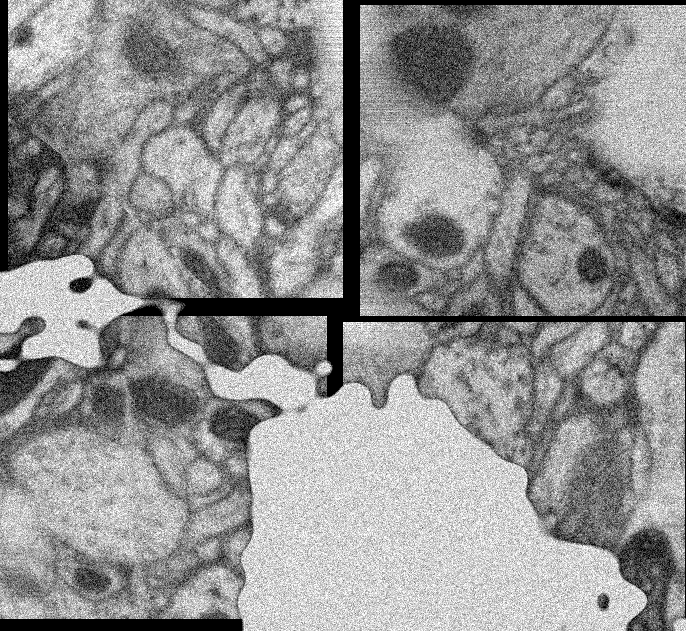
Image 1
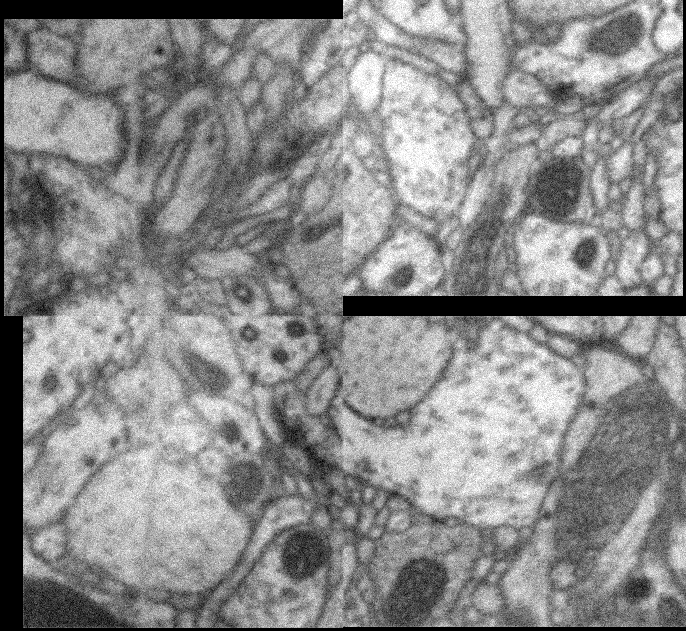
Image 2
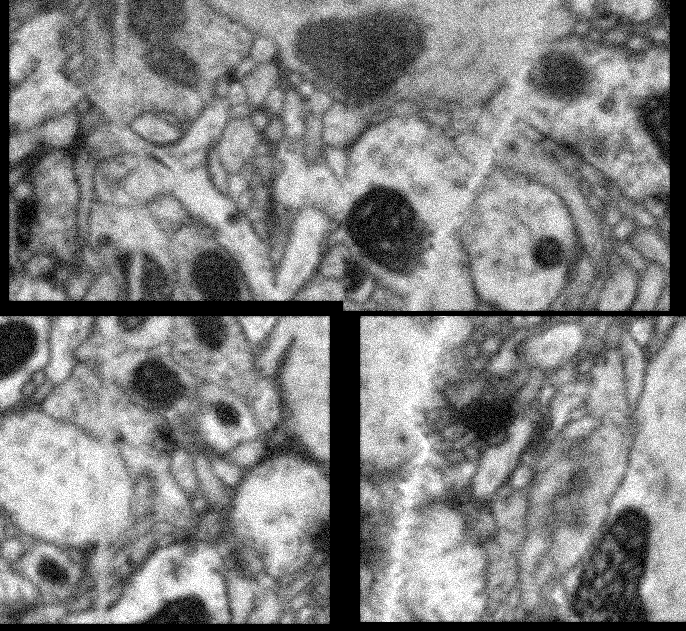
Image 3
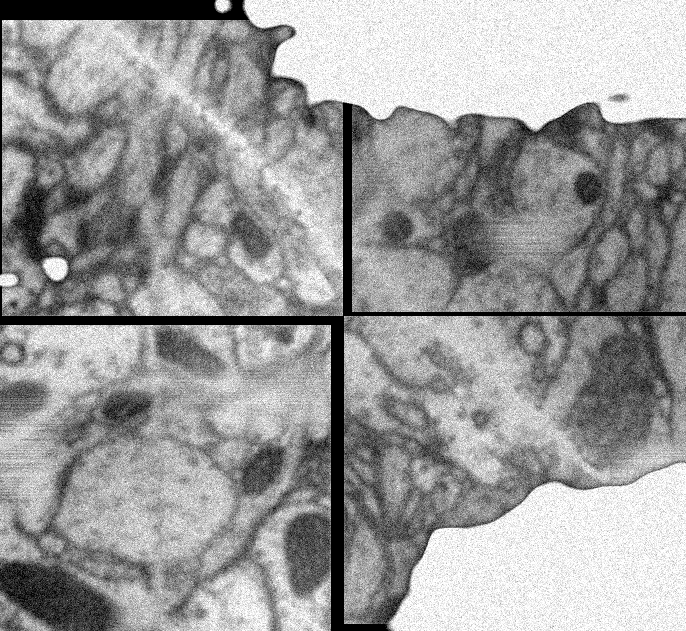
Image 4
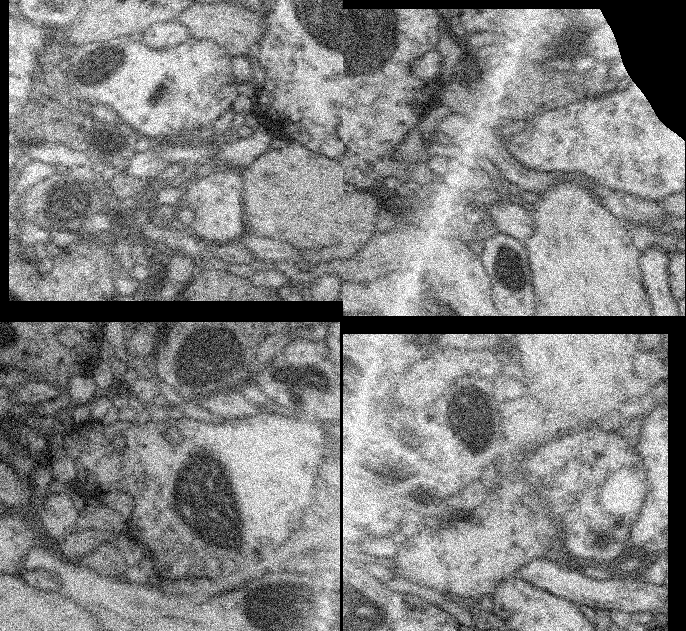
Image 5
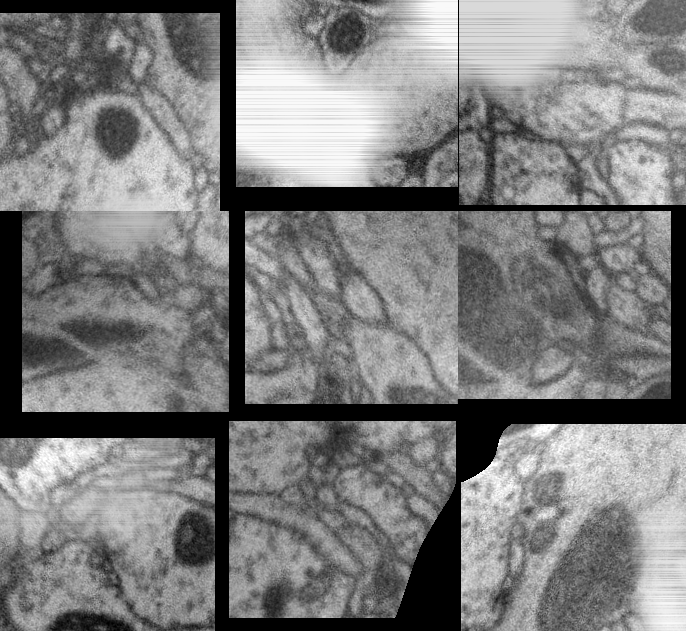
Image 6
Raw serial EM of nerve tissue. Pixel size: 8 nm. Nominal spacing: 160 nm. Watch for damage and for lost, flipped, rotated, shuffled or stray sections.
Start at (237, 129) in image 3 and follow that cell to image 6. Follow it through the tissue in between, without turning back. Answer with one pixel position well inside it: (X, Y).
(632, 309)

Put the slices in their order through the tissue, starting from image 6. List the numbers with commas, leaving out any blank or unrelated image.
6, 3, 1, 4, 2, 5

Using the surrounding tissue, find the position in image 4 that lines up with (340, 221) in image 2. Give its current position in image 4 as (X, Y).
(312, 152)

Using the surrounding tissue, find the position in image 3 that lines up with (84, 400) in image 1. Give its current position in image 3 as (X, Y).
(63, 392)

